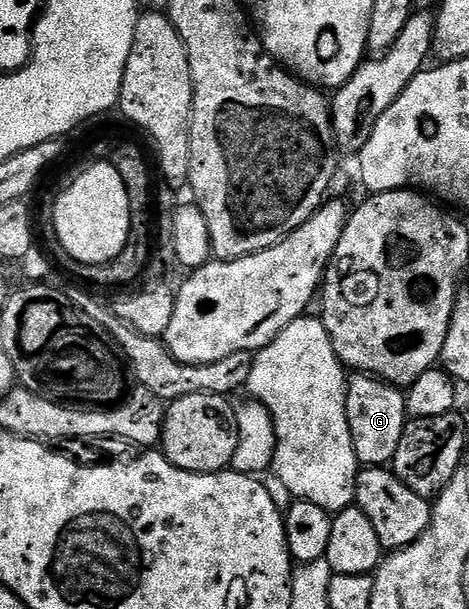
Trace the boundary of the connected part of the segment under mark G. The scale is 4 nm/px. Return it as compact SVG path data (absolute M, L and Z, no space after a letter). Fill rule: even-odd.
M353 374L348 380L347 421L350 423L352 450L364 467L391 464L408 422L405 394L397 387L368 374Z

